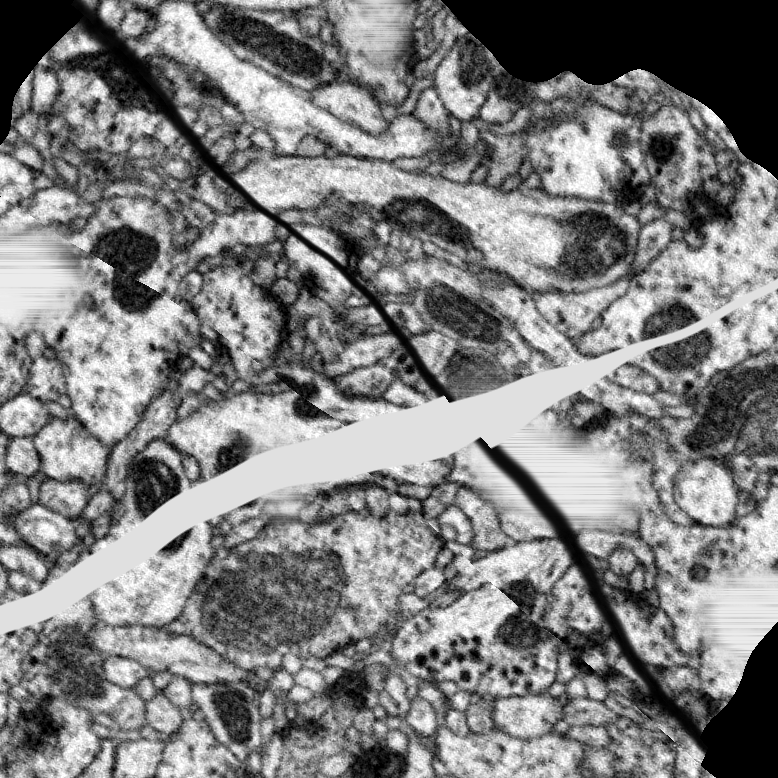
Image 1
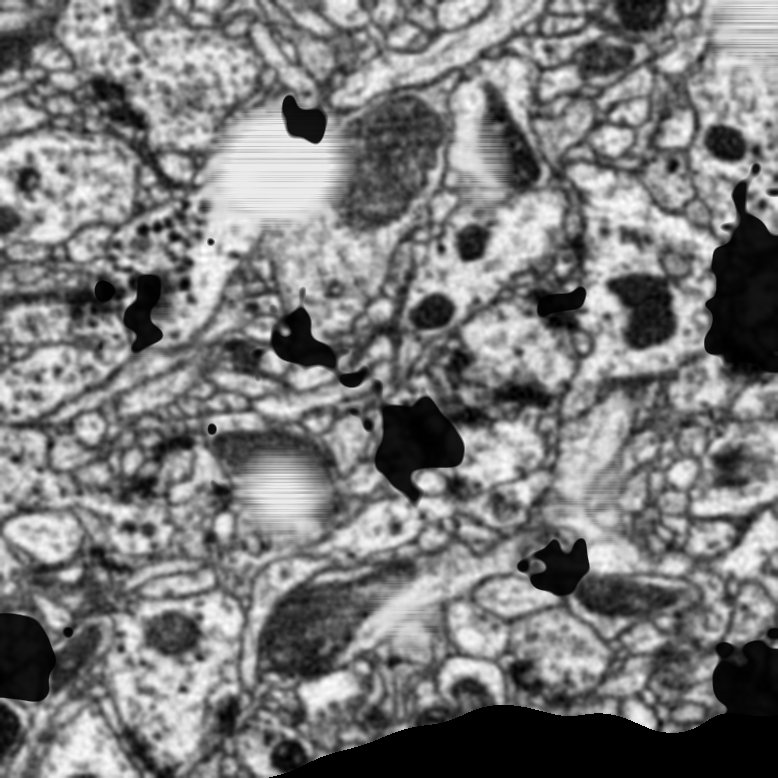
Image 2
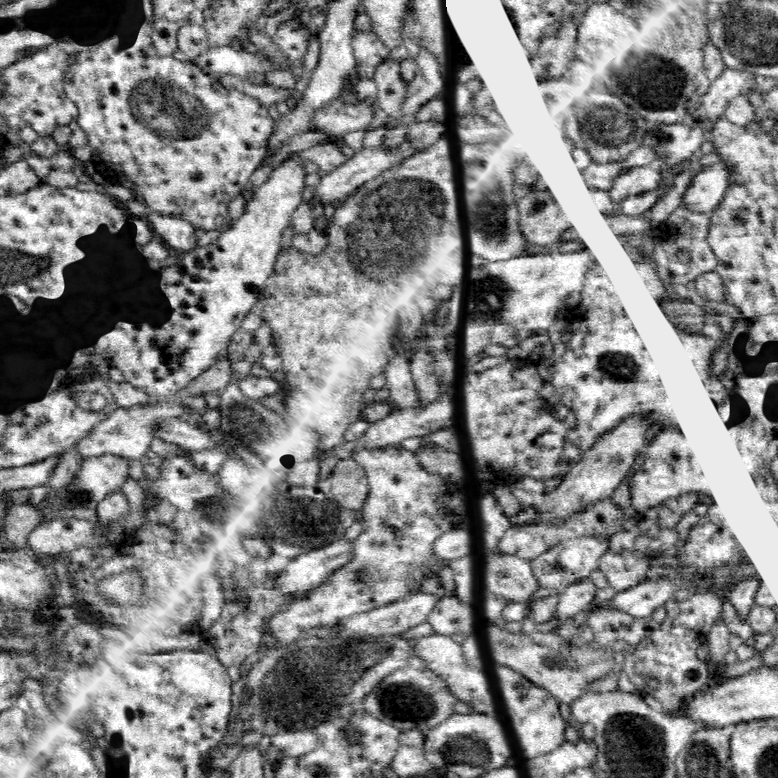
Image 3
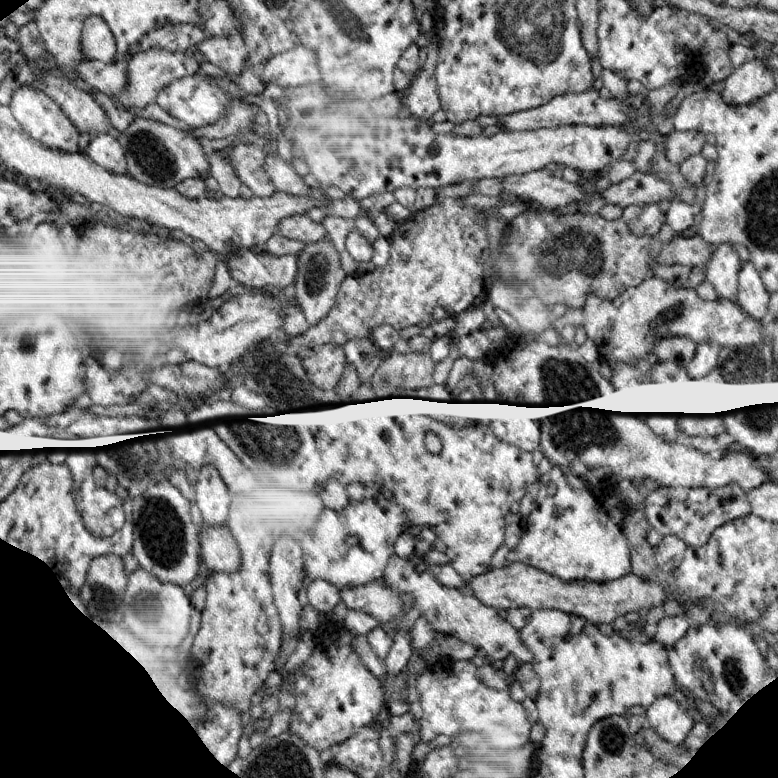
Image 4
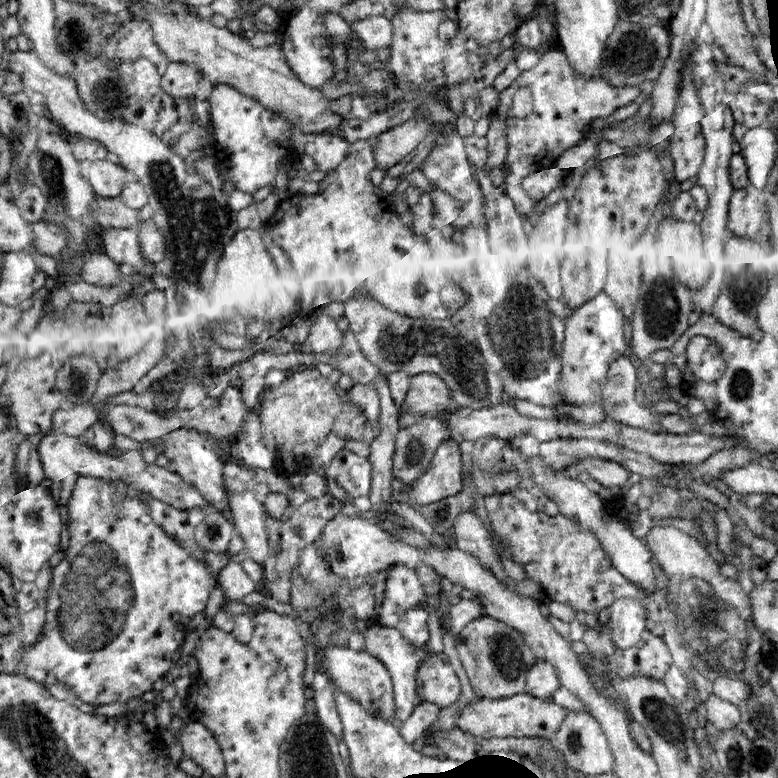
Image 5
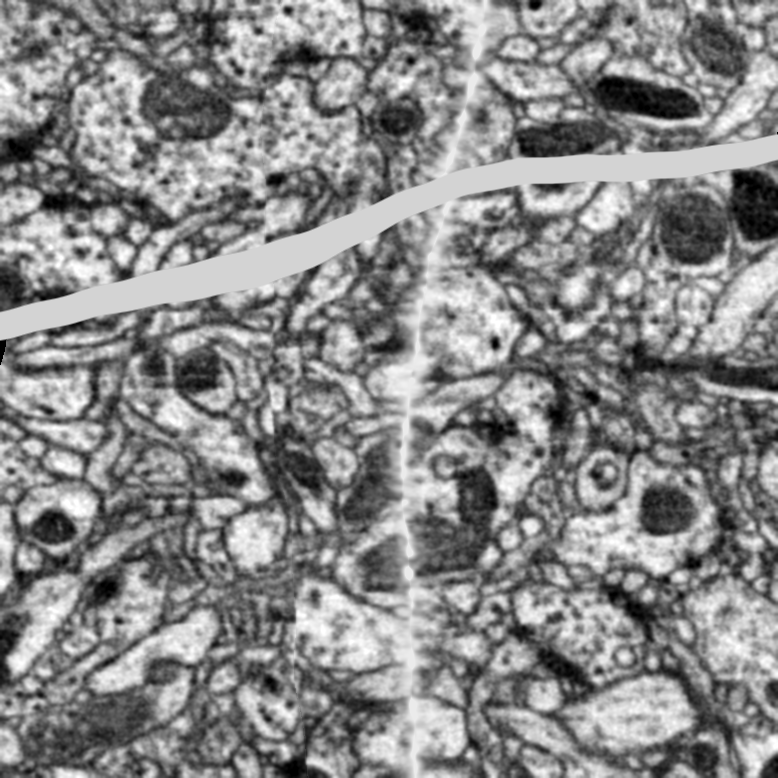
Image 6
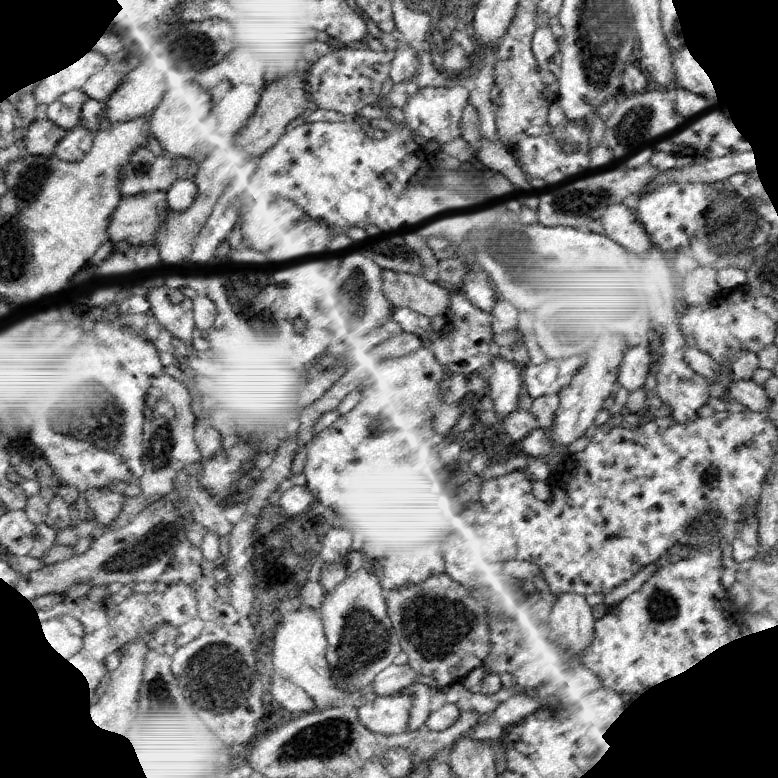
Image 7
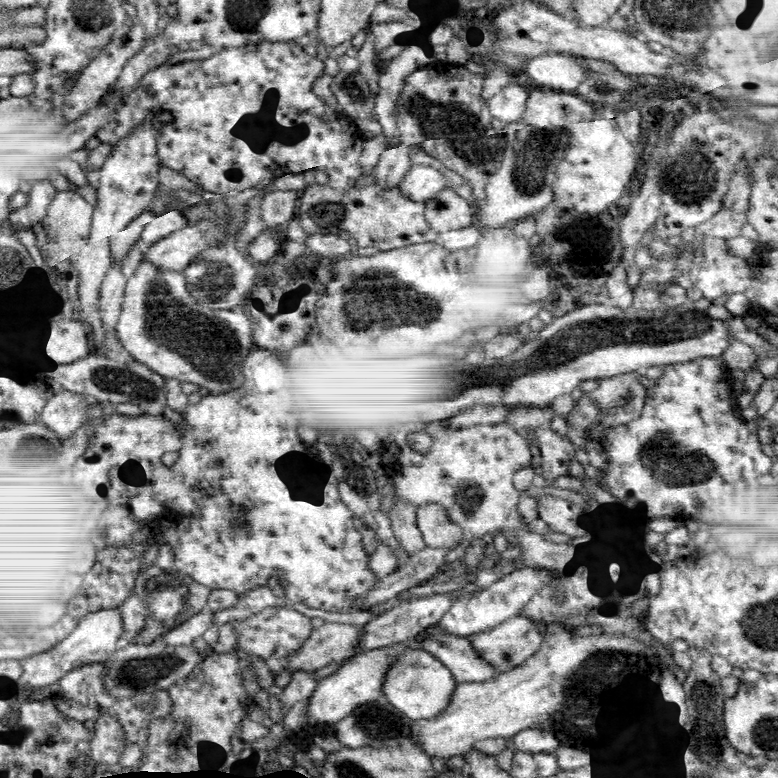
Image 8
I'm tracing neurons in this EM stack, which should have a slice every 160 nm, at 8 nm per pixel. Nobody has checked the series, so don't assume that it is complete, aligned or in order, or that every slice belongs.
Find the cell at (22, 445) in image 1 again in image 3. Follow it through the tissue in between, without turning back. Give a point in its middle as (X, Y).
(648, 179)

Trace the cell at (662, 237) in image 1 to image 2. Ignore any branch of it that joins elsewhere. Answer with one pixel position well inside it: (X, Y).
(274, 582)

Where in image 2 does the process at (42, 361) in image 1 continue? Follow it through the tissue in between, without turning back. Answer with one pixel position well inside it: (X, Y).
(667, 175)

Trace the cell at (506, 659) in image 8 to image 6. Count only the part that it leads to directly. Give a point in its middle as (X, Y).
(547, 696)

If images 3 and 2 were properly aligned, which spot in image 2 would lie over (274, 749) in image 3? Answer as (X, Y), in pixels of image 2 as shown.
(291, 693)

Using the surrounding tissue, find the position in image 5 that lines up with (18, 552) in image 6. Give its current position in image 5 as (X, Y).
(541, 701)

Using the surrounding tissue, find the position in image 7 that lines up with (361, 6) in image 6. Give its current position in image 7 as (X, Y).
(589, 681)

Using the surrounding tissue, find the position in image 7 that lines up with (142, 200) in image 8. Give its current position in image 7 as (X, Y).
(655, 383)

